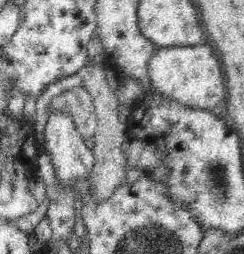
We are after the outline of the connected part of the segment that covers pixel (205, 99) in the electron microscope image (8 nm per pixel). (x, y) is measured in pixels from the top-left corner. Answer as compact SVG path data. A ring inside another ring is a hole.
M190 45L188 47L156 48L148 61L147 72L150 85L164 97L179 101L184 105L203 110L221 111L226 97L224 79L219 57L208 45Z

